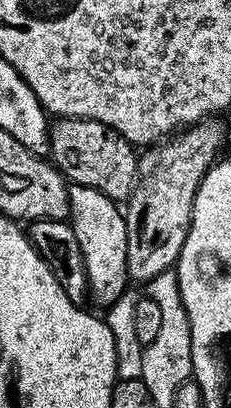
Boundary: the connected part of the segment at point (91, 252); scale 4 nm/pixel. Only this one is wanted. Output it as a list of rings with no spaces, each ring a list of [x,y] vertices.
[[[69,183],[67,200],[68,221],[77,235],[86,263],[89,299],[100,306],[110,306],[121,298],[126,286],[130,284],[126,270],[128,237],[124,212],[108,195],[80,183]]]

